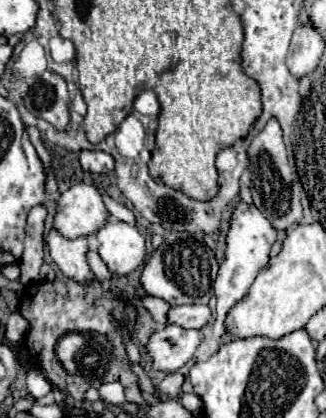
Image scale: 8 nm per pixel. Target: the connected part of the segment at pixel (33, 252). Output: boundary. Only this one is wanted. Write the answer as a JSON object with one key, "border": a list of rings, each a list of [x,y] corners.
{"border":[[[35,206],[27,218],[27,236],[25,236],[25,252],[21,258],[21,282],[29,286],[37,280],[39,268],[43,264],[43,220],[47,216],[45,206]]]}

